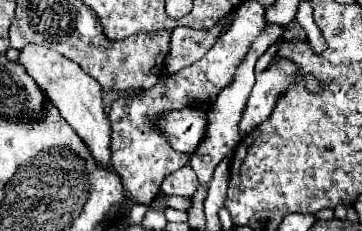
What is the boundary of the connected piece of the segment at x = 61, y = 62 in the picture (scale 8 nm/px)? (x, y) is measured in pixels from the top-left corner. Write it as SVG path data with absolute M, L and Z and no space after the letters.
M26 45L20 49L18 63L26 69L26 73L44 89L48 99L58 107L60 115L70 123L74 131L82 135L86 145L90 145L90 151L94 153L94 159L100 161L102 167L110 167L110 121L104 119L104 107L102 107L102 89L98 81L88 77L82 67L64 55L42 47L42 45Z

